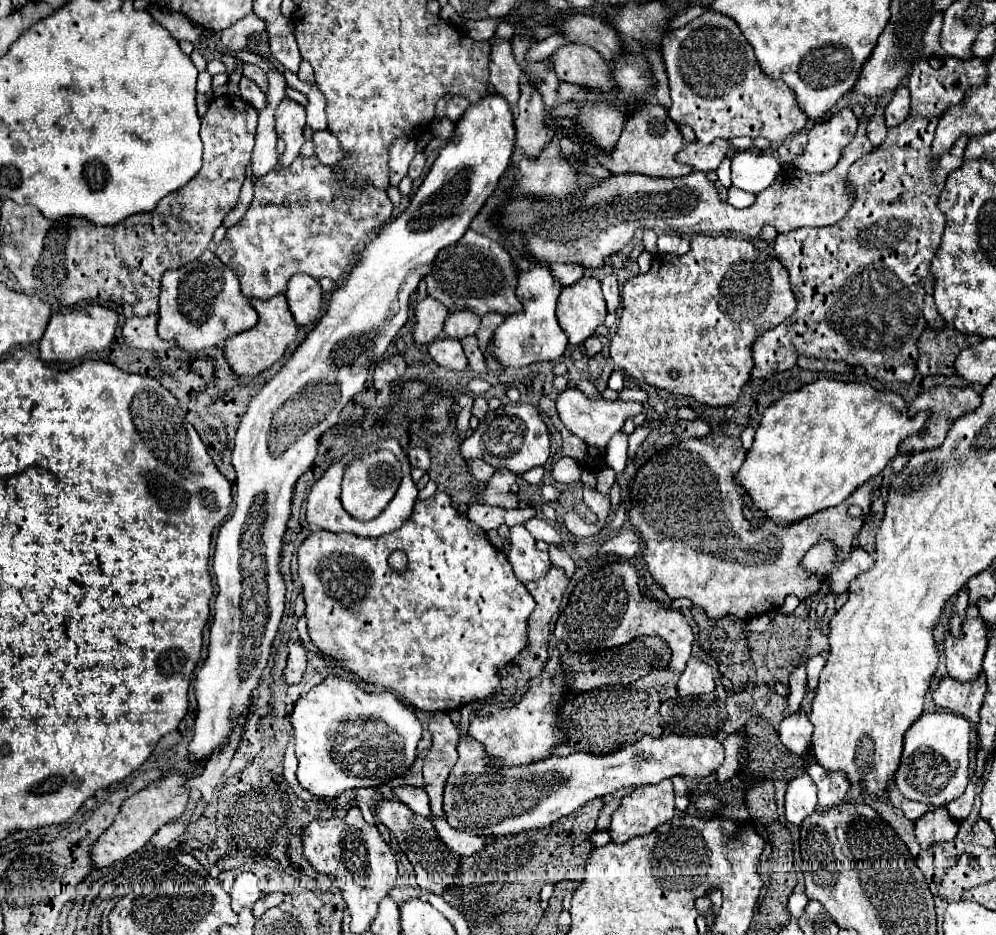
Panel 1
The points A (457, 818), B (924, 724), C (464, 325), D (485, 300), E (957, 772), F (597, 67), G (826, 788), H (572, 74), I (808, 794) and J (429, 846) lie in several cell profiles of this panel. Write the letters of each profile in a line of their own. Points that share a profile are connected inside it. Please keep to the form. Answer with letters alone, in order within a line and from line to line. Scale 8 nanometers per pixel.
A
B E
C
D
F H
G
I
J

